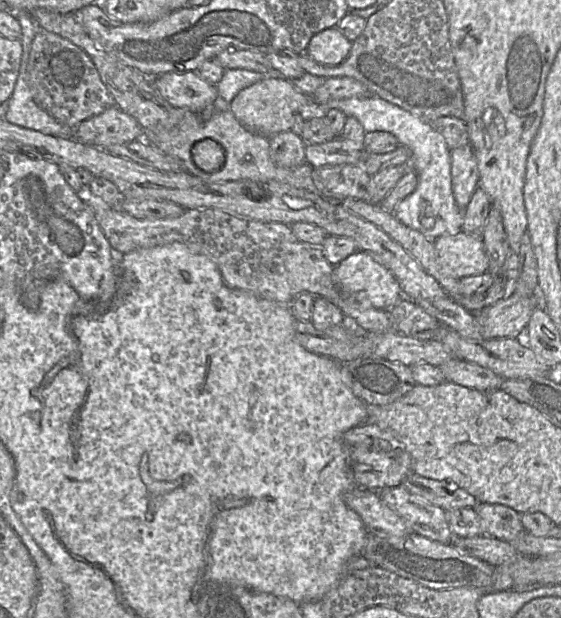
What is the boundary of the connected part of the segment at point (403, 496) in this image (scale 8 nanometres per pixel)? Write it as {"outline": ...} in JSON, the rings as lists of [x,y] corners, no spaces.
{"outline":[[[401,485],[375,492],[401,516],[411,532],[443,544],[452,543],[454,535],[446,512],[440,507],[425,502]]]}

